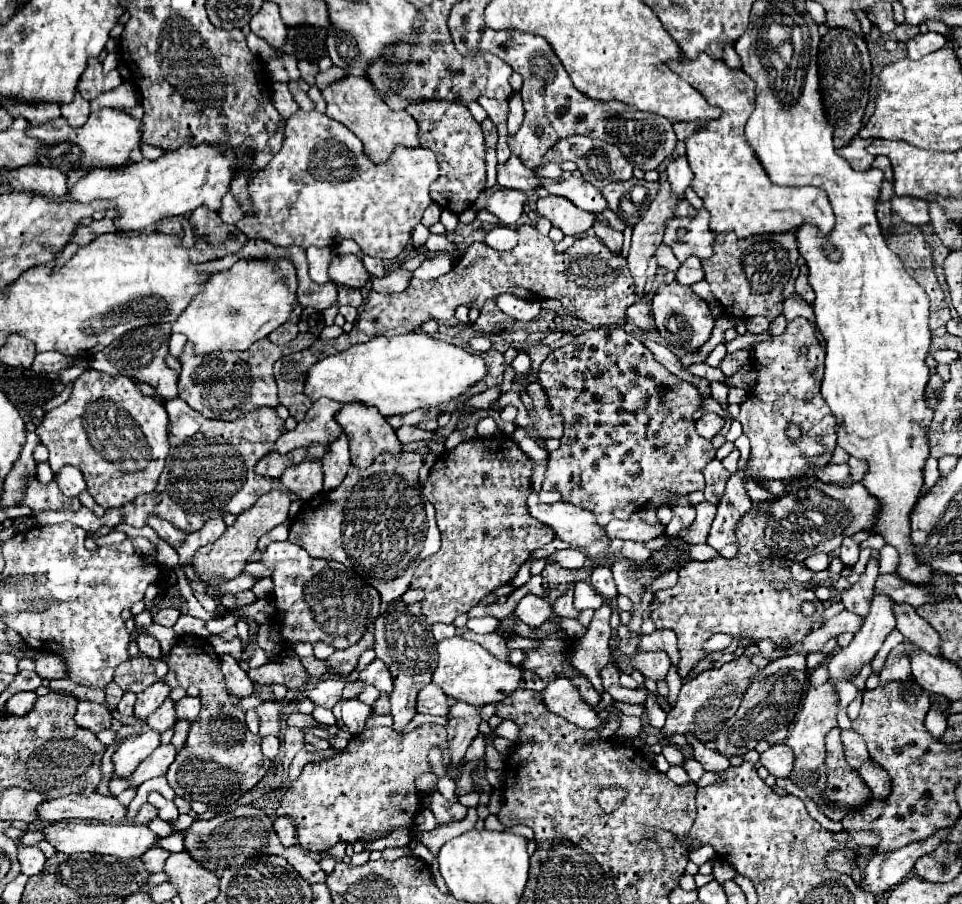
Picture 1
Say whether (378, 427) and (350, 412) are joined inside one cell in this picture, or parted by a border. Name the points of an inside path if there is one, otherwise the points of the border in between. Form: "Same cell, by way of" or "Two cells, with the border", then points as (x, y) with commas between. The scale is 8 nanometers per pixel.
Same cell, by way of (364, 417)

